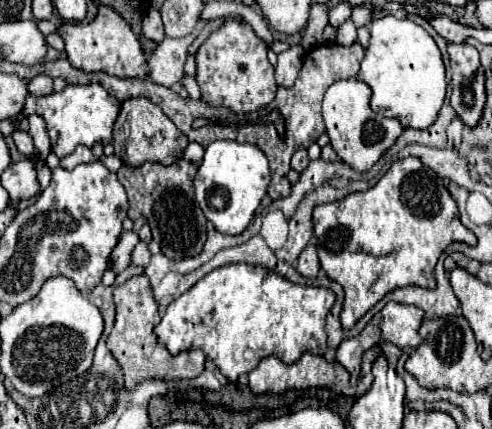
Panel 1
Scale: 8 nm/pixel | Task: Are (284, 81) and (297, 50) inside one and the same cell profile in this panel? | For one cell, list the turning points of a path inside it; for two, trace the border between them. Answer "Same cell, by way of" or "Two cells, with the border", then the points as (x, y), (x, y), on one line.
Same cell, by way of (285, 63)

